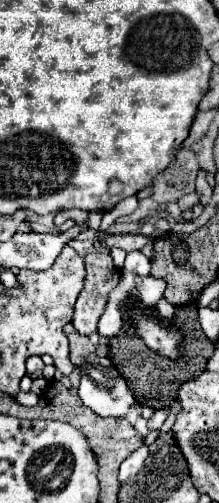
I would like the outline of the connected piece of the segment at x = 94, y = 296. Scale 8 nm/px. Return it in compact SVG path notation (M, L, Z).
M108 252L88 254L84 262L86 262L86 280L74 304L72 326L76 328L76 332L90 336L92 332L96 332L98 318L106 308L108 292L120 280L120 270L112 264L112 258Z

